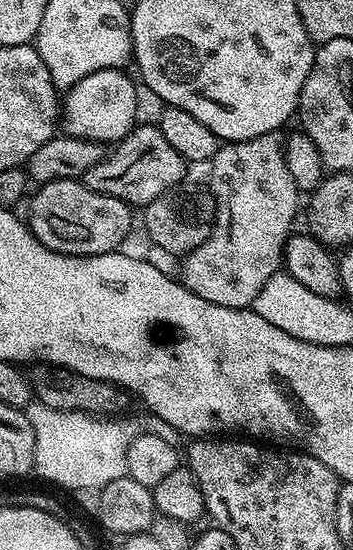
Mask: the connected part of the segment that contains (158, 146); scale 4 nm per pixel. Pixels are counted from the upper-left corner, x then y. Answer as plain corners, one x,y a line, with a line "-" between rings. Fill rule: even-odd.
135,125
124,138
107,150
100,165
92,165
84,173
81,182
96,193
104,193
129,203
131,208
143,209
165,191
177,188
186,175
188,164
172,144
164,138
164,133
157,126

